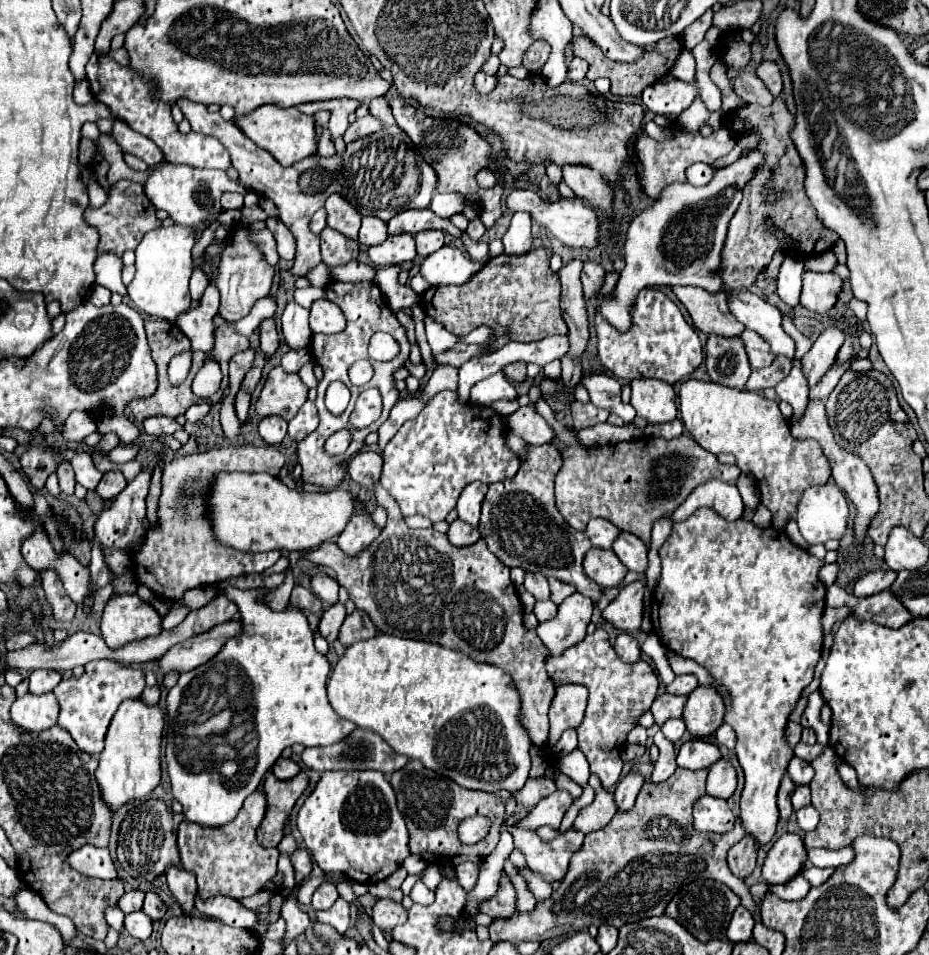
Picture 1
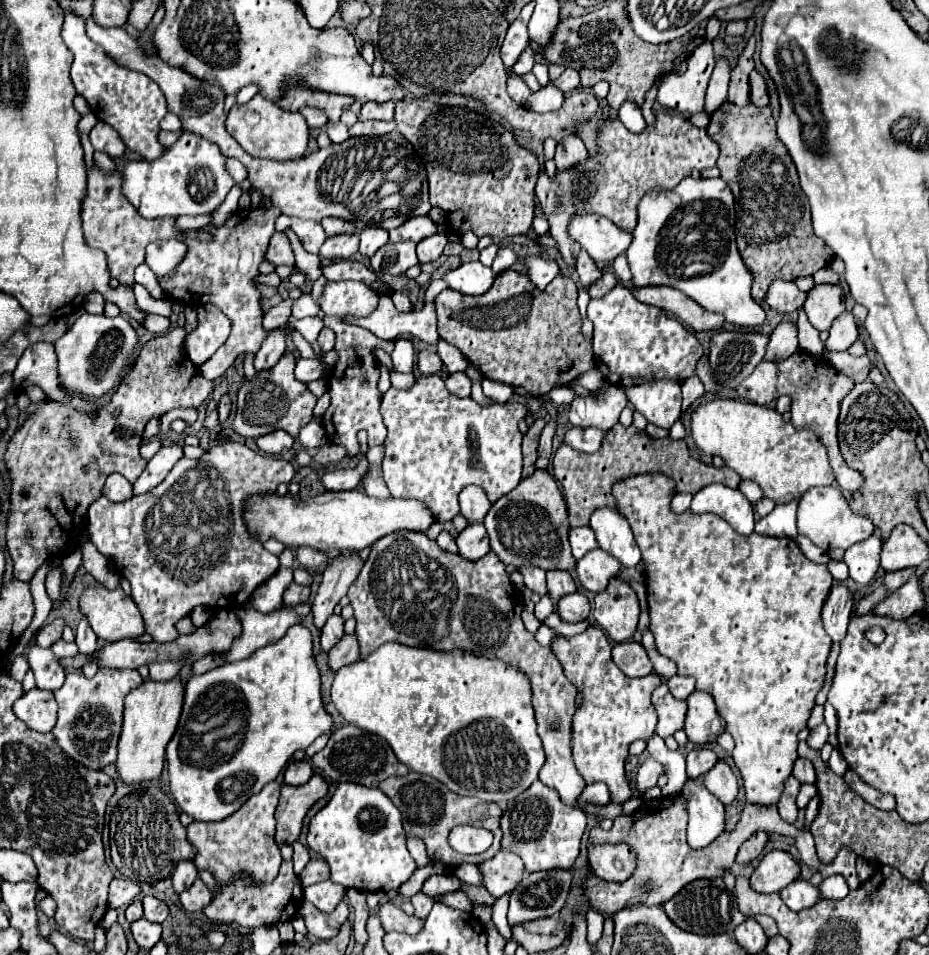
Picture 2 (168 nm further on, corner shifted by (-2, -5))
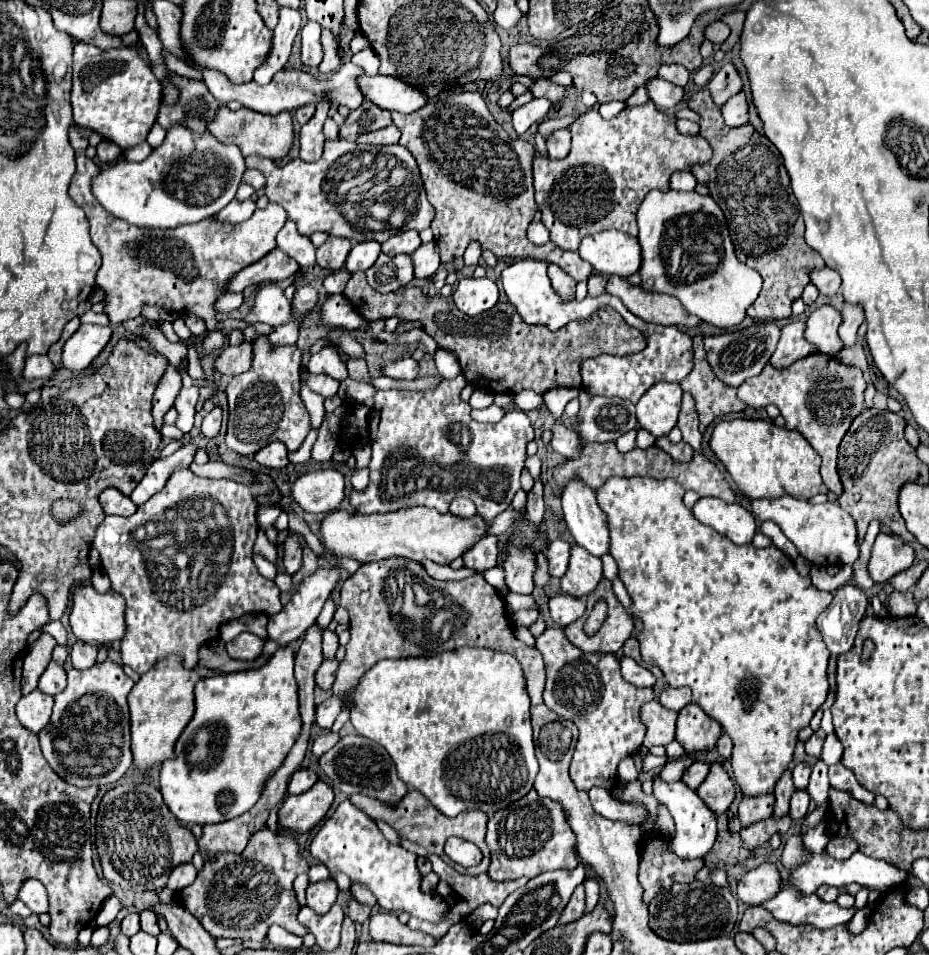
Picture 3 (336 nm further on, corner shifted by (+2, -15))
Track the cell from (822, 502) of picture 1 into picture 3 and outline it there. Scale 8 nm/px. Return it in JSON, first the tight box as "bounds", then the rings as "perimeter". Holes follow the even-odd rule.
{"bounds":[750,496,858,566],"perimeter":[[[782,496],[780,500],[750,500],[752,512],[758,520],[774,520],[788,540],[798,548],[798,552],[808,558],[814,566],[830,564],[854,564],[858,558],[858,530],[856,522],[848,512],[844,512],[836,502],[810,504],[806,500],[796,500],[792,496]]]}

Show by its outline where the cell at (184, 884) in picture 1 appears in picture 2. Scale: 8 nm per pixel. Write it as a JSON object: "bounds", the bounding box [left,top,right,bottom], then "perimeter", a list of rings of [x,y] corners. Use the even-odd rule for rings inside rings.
{"bounds":[172,860,198,894],"perimeter":[[[186,860],[186,862],[180,862],[172,874],[172,884],[174,884],[174,890],[180,894],[184,892],[186,888],[190,888],[194,884],[194,880],[198,878],[198,870],[194,866],[192,860]]]}

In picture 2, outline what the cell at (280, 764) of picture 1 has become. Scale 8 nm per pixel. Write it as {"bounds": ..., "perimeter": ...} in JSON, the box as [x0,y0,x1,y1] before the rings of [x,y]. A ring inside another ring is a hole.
{"bounds":[284,760,314,784],"perimeter":[[[302,760],[302,762],[290,762],[284,770],[284,782],[286,784],[306,784],[310,778],[314,776],[314,770],[310,766],[310,762]]]}

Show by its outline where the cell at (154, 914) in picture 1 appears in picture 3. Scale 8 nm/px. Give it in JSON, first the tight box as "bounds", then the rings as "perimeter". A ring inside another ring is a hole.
{"bounds":[140,910,160,936],"perimeter":[[[144,910],[140,912],[140,926],[144,932],[152,934],[152,936],[158,936],[160,934],[160,928],[158,928],[158,920],[156,920],[156,914],[152,910]]]}

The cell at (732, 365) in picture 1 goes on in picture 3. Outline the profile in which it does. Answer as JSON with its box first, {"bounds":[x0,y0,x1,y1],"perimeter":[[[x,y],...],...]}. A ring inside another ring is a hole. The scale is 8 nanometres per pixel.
{"bounds":[704,322,780,388],"perimeter":[[[766,322],[766,324],[756,324],[756,326],[750,326],[744,330],[720,334],[720,336],[706,336],[704,346],[706,346],[708,362],[710,362],[716,378],[732,388],[738,388],[742,382],[746,382],[748,378],[758,376],[762,372],[762,368],[768,364],[774,348],[776,348],[778,338],[780,338],[780,328],[774,322]]]}

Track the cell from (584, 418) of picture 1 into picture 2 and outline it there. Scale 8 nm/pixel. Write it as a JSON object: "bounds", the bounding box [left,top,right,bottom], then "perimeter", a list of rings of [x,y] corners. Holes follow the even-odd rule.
{"bounds":[568,386,628,430],"perimeter":[[[600,386],[592,390],[592,394],[600,392],[600,400],[592,400],[590,396],[580,396],[570,404],[568,420],[572,426],[594,426],[598,430],[610,430],[620,412],[628,406],[626,392],[620,386]]]}

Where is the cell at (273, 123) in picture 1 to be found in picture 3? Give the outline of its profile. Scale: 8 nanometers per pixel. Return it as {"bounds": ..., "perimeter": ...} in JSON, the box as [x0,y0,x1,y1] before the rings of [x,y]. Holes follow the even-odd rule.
{"bounds":[208,106,294,160],"perimeter":[[[222,106],[216,112],[216,120],[208,124],[208,132],[216,136],[222,144],[238,146],[244,158],[254,154],[270,160],[282,160],[294,144],[294,126],[292,126],[292,116],[288,112],[280,112],[278,116],[266,116],[248,108],[240,108],[238,112],[232,112],[226,106]]]}

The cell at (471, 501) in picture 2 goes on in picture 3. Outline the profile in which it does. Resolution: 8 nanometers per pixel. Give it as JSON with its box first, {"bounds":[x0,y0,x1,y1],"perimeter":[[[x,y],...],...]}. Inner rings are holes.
{"bounds":[450,498,476,520],"perimeter":[[[456,498],[452,504],[450,504],[450,512],[456,514],[456,516],[462,516],[466,520],[474,518],[476,516],[476,506],[472,504],[472,500],[468,498]]]}

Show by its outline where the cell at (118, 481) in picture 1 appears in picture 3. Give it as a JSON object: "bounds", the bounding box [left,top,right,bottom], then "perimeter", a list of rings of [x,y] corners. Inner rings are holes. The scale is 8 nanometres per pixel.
{"bounds":[100,488,136,516],"perimeter":[[[116,488],[104,490],[100,494],[100,504],[102,504],[106,514],[132,516],[132,512],[136,512],[136,504],[128,496],[124,496],[120,490],[116,490]]]}

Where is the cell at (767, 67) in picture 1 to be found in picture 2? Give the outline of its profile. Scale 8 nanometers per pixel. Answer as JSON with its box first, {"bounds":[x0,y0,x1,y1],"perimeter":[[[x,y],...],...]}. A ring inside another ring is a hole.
{"bounds":[750,70,768,106],"perimeter":[[[756,70],[750,72],[750,104],[754,104],[754,106],[766,106],[768,104],[766,82]]]}

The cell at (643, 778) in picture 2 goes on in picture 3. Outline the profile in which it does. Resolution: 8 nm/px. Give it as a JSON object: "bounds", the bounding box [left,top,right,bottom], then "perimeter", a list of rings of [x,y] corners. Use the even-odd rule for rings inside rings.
{"bounds":[656,756,694,782],"perimeter":[[[690,756],[678,758],[678,760],[670,760],[670,762],[656,774],[656,778],[658,778],[658,780],[664,780],[664,782],[678,782],[678,780],[682,778],[684,770],[692,764],[692,760],[694,760],[694,758],[690,758]]]}

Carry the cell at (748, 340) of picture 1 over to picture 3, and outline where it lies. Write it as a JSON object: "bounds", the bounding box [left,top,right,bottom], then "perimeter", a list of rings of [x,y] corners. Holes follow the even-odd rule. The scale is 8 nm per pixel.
{"bounds":[770,322,818,368],"perimeter":[[[790,322],[782,328],[780,340],[776,346],[776,352],[770,358],[770,364],[776,368],[786,368],[794,360],[800,360],[804,356],[810,356],[818,352],[818,348],[804,338],[804,322]]]}

